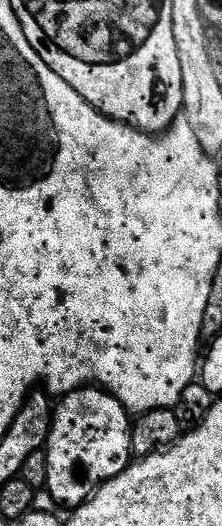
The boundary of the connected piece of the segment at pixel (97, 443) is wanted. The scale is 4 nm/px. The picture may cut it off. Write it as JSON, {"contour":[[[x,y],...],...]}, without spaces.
{"contour":[[[91,385],[82,387],[79,391],[71,391],[69,395],[61,396],[54,412],[52,429],[45,445],[48,457],[48,481],[45,490],[58,503],[63,503],[67,509],[73,509],[86,502],[98,488],[103,487],[109,479],[124,473],[124,469],[132,462],[132,426],[131,412],[126,410],[116,397]]]}

